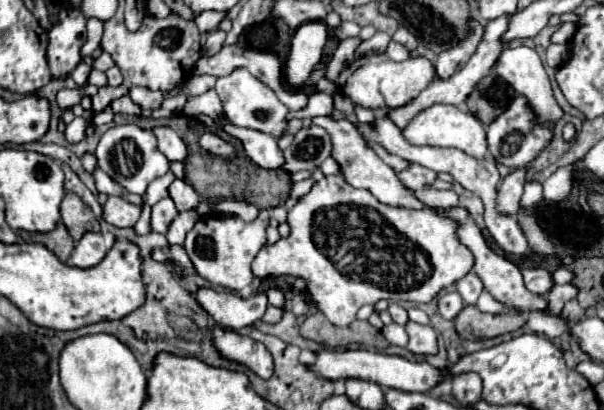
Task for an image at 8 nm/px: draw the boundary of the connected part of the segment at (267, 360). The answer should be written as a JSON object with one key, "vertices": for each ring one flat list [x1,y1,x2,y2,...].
{"vertices":[[213,326,211,334,213,346,221,358,247,366,263,380,273,376,273,356,261,342,255,342,253,338,241,336,223,326]]}

